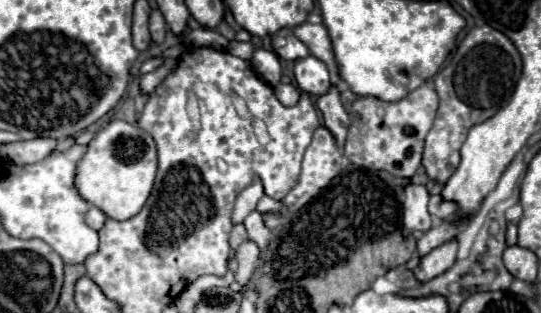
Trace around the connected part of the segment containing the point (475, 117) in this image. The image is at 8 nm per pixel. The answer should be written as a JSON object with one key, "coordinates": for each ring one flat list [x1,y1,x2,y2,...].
{"coordinates":[[489,24,473,28,463,42,457,46,451,62,435,76,435,92,439,94,437,118,425,138,423,150,423,168,427,176,445,184,459,164,459,148,467,138,471,126,489,120,501,106,505,106,517,80,521,78,521,54,515,44,499,30]]}

